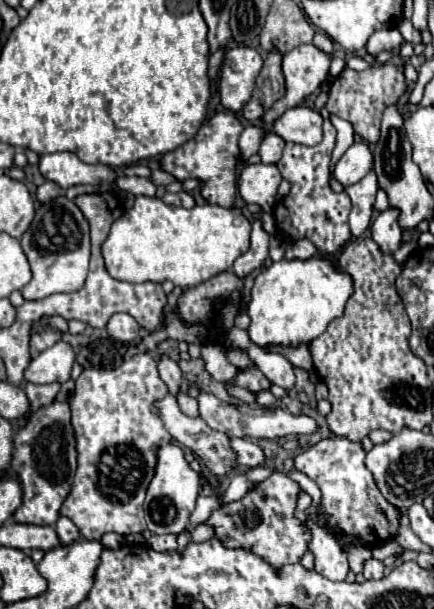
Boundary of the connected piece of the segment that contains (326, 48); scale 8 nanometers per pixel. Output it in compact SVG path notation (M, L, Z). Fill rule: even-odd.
M318 31L318 33L314 35L314 45L316 45L318 49L322 49L324 53L328 53L328 55L332 55L332 53L334 53L334 47L332 47L330 37L328 37L326 33L322 33L322 31Z

